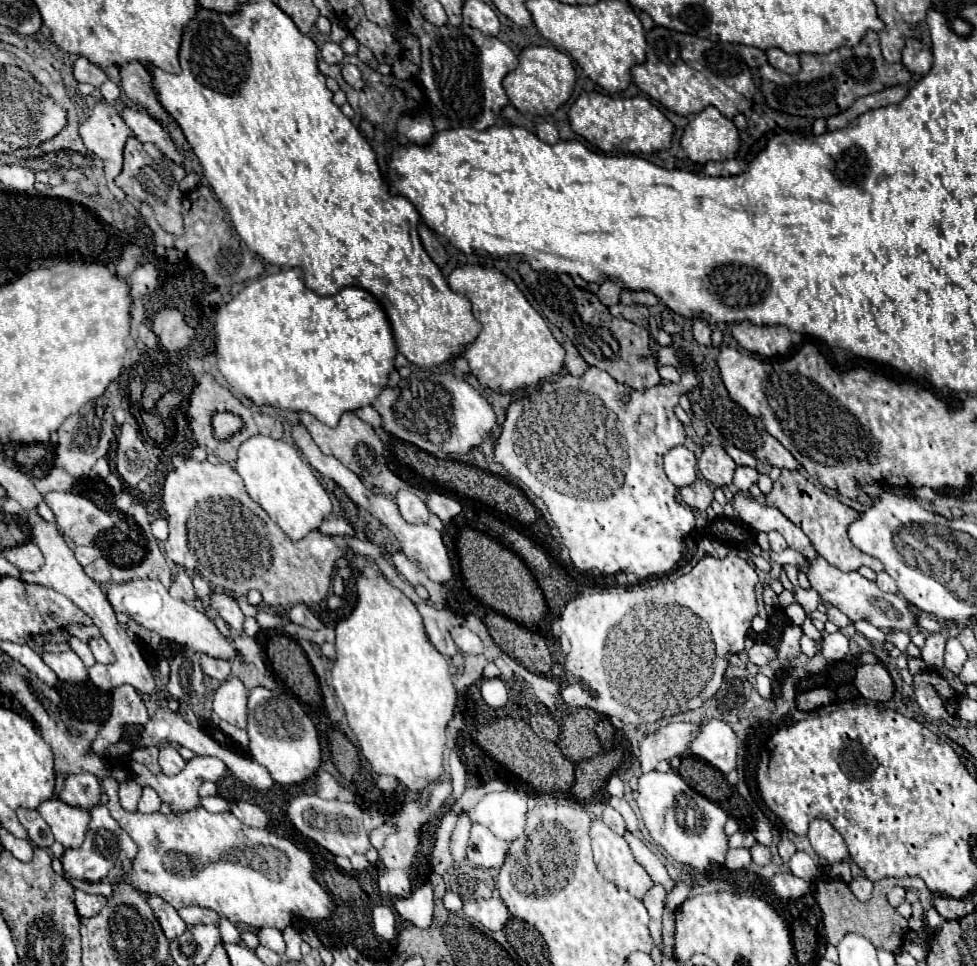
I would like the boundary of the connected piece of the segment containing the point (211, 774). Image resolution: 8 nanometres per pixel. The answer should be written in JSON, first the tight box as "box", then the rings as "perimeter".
{"box":[133,756,225,814],"perimeter":[[[193,756],[187,766],[175,774],[151,774],[143,764],[133,762],[133,780],[141,786],[151,786],[157,790],[161,800],[171,808],[173,814],[185,814],[195,810],[195,792],[205,780],[219,780],[225,774],[225,766],[219,758]]]}

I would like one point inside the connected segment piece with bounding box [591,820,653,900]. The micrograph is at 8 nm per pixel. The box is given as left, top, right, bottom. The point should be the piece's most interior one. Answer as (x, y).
(613, 857)

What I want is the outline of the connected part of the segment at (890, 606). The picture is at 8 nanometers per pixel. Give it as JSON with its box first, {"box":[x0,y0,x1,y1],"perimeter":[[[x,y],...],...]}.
{"box":[806,556,919,630],"perimeter":[[[821,556],[817,560],[807,561],[807,563],[809,570],[806,572],[806,576],[811,586],[825,602],[829,602],[835,608],[839,608],[841,612],[845,612],[851,618],[851,622],[867,620],[881,630],[883,628],[887,628],[887,630],[909,630],[909,628],[917,626],[919,610],[915,610],[915,606],[911,606],[903,596],[885,594],[883,590],[877,588],[875,582],[863,578],[859,572],[841,572],[839,568],[827,564]]]}

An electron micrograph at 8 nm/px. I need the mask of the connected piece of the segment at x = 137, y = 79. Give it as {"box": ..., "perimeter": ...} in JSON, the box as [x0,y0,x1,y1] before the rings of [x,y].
{"box":[119,62,189,150],"perimeter":[[[129,62],[129,64],[119,66],[119,76],[121,76],[121,88],[127,94],[127,98],[131,102],[137,102],[139,108],[145,110],[147,114],[151,114],[157,122],[167,126],[167,130],[171,132],[171,138],[177,146],[181,146],[183,150],[189,150],[189,144],[187,144],[181,128],[157,102],[157,92],[151,84],[151,76],[149,76],[147,68],[141,62]]]}

